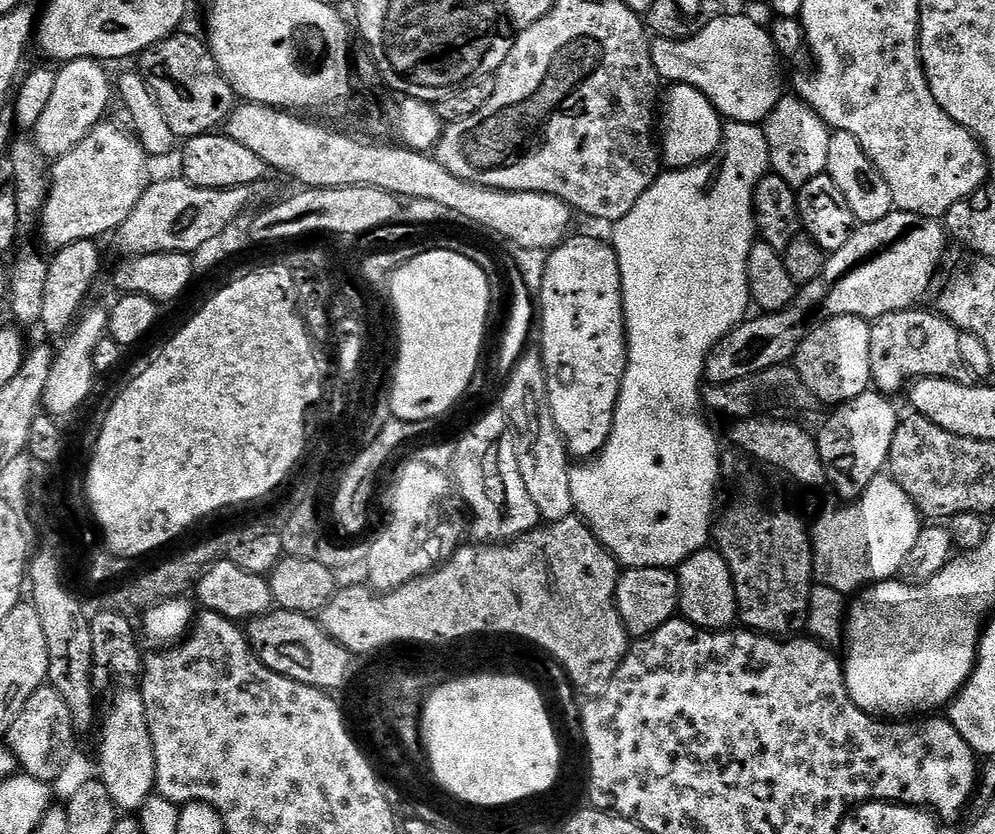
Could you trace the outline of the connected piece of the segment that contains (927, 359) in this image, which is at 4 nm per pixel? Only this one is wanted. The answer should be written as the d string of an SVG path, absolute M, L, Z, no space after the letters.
M920 306L907 308L871 321L870 370L871 387L875 391L885 394L900 391L903 393L909 382L926 378L957 380L959 384L977 383L978 377L968 369L958 347L960 329L955 328L939 312L935 310L923 312L922 309Z

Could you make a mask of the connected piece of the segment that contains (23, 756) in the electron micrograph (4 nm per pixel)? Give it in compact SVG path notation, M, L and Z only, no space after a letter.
M50 686L34 690L34 694L26 698L26 706L22 706L18 718L14 718L14 726L10 726L6 737L8 748L14 754L23 775L49 782L56 782L63 774L64 767L71 762L76 740L78 733L74 730L70 710L66 702L62 702L62 694Z

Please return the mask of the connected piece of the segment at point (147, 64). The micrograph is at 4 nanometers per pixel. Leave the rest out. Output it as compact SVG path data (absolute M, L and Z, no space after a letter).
M170 35L140 53L138 71L150 88L150 94L158 100L158 106L162 106L162 114L176 137L204 136L223 125L236 107L238 97L222 70L218 70L218 62L214 62L207 43L201 37L199 40L196 36L180 35Z

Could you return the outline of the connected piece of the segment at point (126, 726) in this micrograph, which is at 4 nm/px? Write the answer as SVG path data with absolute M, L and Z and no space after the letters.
M124 688L112 700L112 705L108 708L108 717L104 720L104 729L100 732L100 772L98 772L98 779L106 786L106 790L110 790L110 798L114 798L117 809L124 814L135 813L146 802L146 798L153 795L156 786L156 767L154 766L154 746L150 738L150 730L146 722L146 706L142 702L142 694L135 688Z

